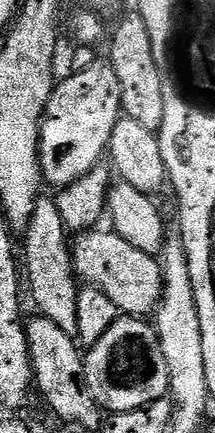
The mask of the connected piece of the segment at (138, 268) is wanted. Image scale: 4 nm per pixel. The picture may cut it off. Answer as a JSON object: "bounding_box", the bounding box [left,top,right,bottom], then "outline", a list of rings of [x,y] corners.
{"bounding_box":[73,229,163,317],"outline":[[[92,229],[82,232],[73,243],[76,276],[84,284],[101,289],[120,313],[147,317],[158,308],[163,298],[163,269],[160,260],[149,253],[141,253],[115,230]]]}

